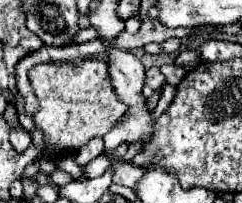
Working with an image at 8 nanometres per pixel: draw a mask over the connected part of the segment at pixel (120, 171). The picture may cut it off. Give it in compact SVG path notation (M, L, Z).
M121 163L115 167L113 181L119 185L125 185L125 187L135 187L145 173L147 173L145 167L135 167L133 163Z

